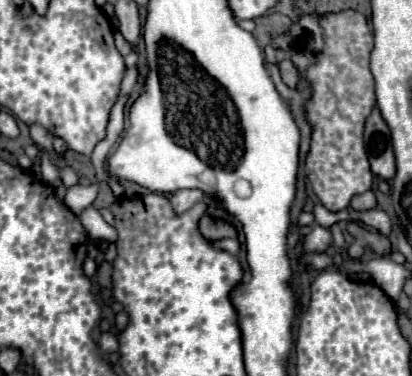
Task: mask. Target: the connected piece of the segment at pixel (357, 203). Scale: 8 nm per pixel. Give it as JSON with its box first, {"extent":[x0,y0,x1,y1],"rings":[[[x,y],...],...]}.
{"extent":[350,192,376,210],"rings":[[[366,192],[366,194],[360,194],[356,198],[352,198],[352,204],[350,208],[354,210],[370,210],[376,206],[376,200],[374,200],[374,192]]]}

